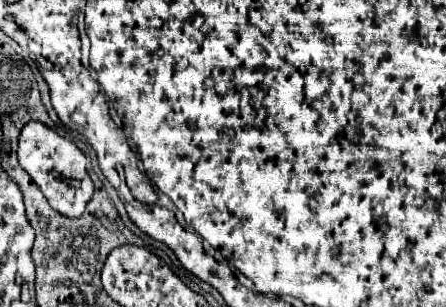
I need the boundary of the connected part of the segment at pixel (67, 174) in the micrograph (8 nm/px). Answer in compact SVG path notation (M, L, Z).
M29 121L19 135L17 157L19 165L33 177L33 181L39 185L55 211L63 213L65 217L83 215L87 203L93 197L95 185L87 173L87 159L73 141L61 137L57 131L43 125L41 121Z

